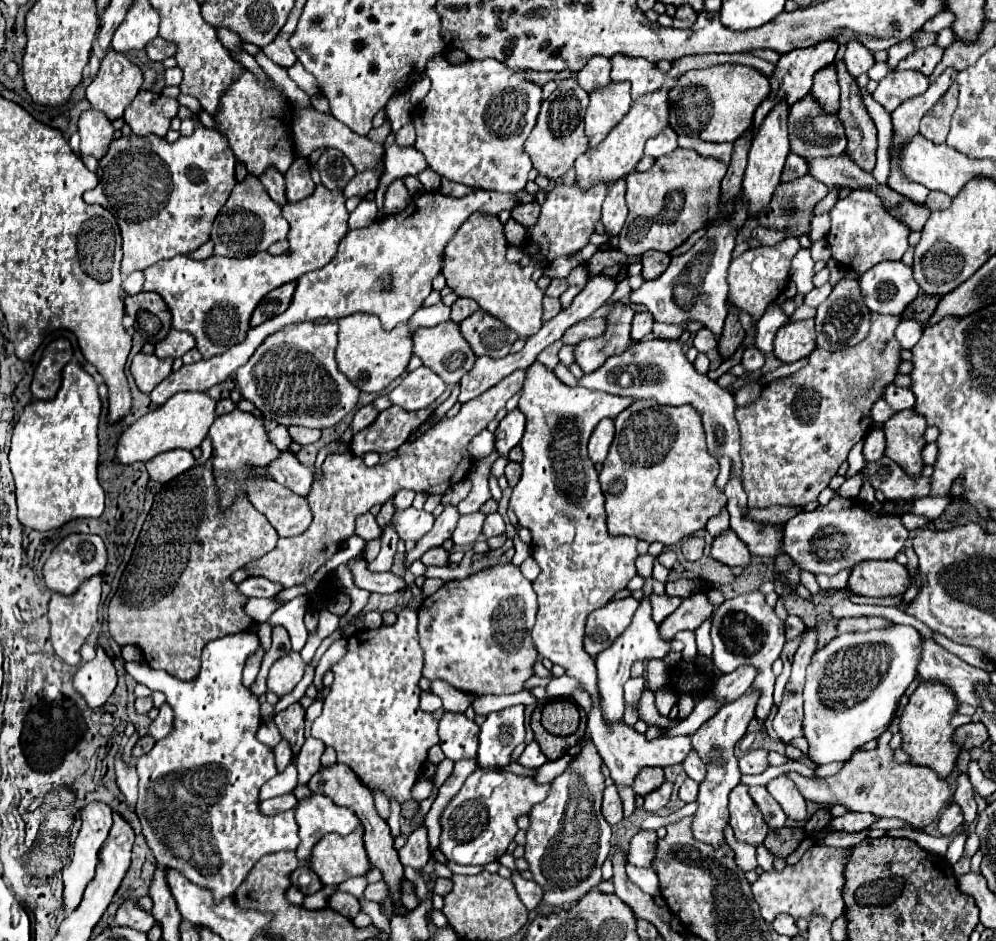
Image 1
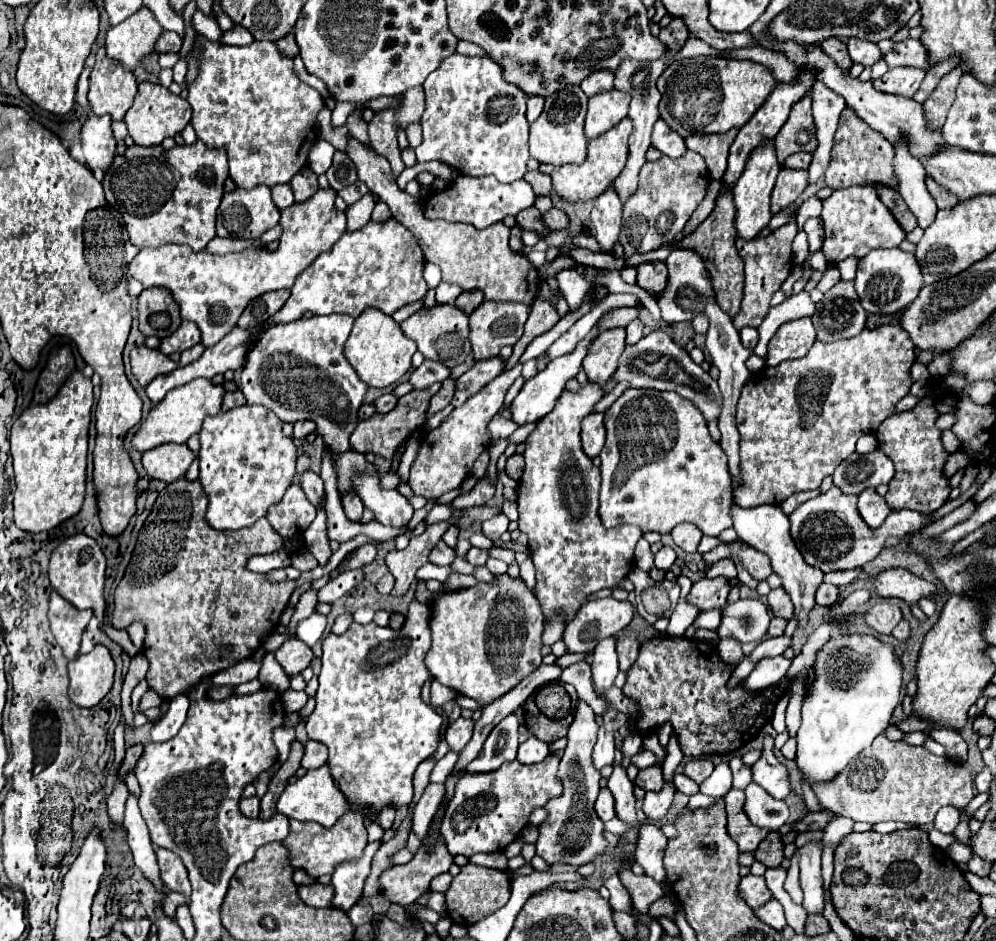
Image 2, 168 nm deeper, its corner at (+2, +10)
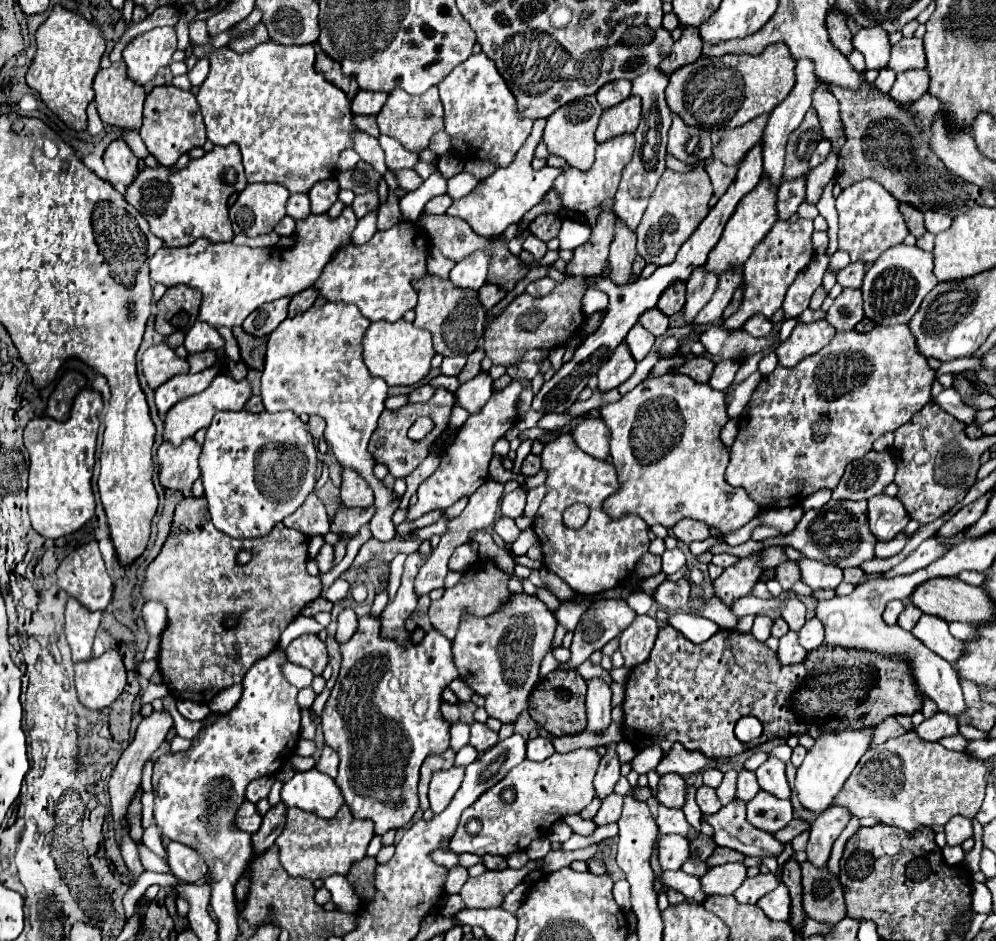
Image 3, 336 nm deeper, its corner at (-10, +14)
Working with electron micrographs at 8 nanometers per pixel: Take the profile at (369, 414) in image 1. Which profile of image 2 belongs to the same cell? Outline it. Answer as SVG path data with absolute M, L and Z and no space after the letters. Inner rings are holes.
M386 392L386 394L384 394L384 396L380 396L374 404L376 404L376 412L386 414L386 412L390 412L390 410L398 404L398 396L396 396L396 394L392 394L392 392Z

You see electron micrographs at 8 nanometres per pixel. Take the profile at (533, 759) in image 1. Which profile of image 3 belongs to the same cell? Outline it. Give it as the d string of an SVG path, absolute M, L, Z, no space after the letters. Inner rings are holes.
M542 734L542 736L526 742L526 758L532 760L532 762L544 762L554 752L556 750L554 750L554 744L552 744L552 738L546 736L546 734Z

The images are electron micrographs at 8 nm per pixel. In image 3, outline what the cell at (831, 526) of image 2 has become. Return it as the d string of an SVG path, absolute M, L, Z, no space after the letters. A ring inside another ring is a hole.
M830 500L822 508L806 510L794 532L788 534L788 544L800 550L806 558L834 564L838 568L856 568L866 560L876 558L874 548L878 540L868 528L866 500Z

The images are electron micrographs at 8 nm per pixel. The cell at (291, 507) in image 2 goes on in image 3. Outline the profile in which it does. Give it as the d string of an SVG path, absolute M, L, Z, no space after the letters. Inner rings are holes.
M310 494L294 514L286 516L284 524L306 536L330 532L330 520L326 516L326 508L324 508L322 500L316 498L316 494Z

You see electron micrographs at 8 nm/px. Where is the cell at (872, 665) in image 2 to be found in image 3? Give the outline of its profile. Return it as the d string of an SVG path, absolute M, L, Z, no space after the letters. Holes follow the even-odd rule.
M864 726L858 730L846 728L846 730L838 730L838 732L822 732L816 738L814 746L808 750L802 766L796 772L796 792L798 792L798 798L804 808L820 814L834 804L834 796L840 792L842 784L852 774L852 770L856 768L862 754L870 748L874 730L876 730L876 726Z

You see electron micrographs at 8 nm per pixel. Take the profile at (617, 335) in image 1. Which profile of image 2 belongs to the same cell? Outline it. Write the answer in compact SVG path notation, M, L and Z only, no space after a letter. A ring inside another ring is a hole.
M624 328L604 330L590 346L590 352L584 360L584 372L590 382L604 386L618 368L618 356L622 356Z

